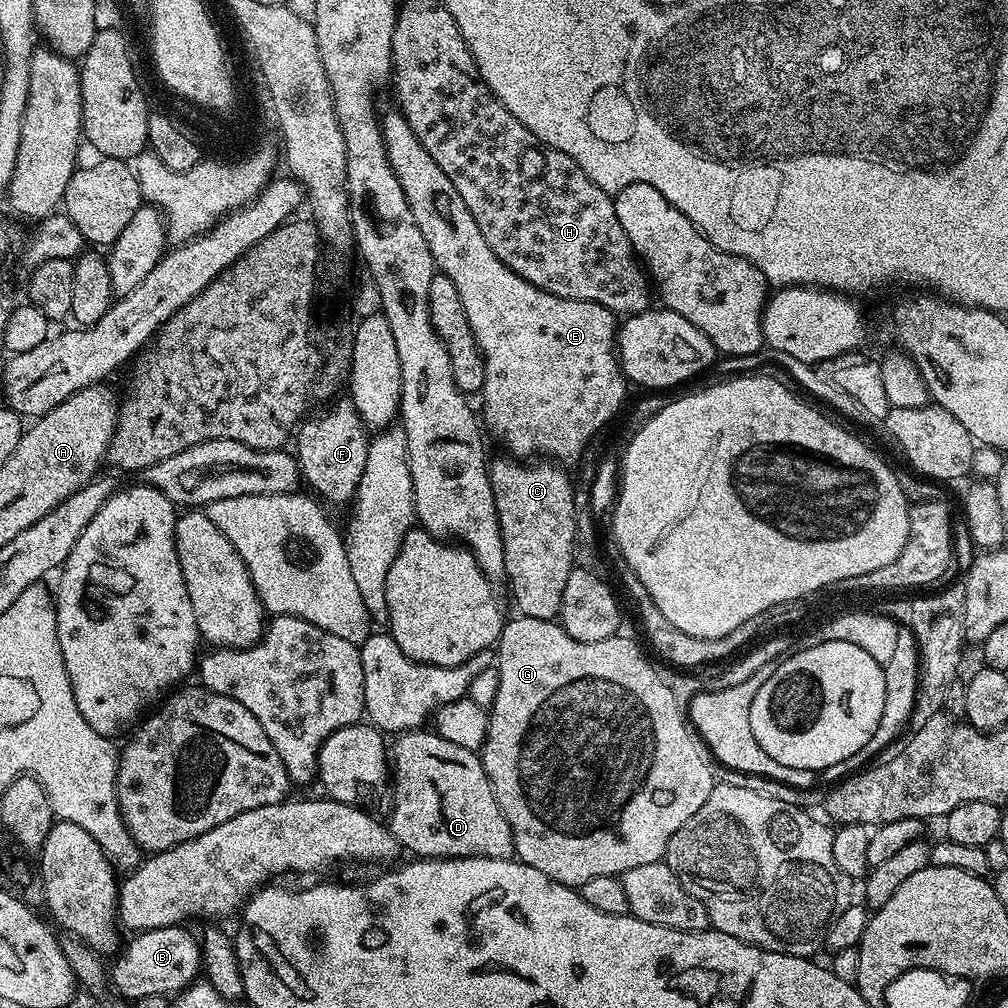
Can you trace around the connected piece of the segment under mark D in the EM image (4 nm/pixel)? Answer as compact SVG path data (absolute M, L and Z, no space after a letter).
M413 730L401 732L395 737L396 745L393 743L390 748L390 788L392 784L392 813L386 816L388 831L392 837L400 843L405 853L416 858L439 858L442 856L485 856L495 860L507 860L514 853L514 838L510 830L510 822L502 814L498 806L498 798L494 798L494 790L490 786L490 778L486 778L484 764L480 761L479 755L462 746L454 746L454 742L446 742L446 738L436 735L432 730Z

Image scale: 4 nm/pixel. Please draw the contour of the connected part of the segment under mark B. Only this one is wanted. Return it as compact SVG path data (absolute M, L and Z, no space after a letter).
M171 924L165 928L155 928L135 933L132 941L115 953L116 961L110 964L111 987L125 1001L135 1002L150 994L171 997L182 992L201 975L200 941L187 932L187 927Z

